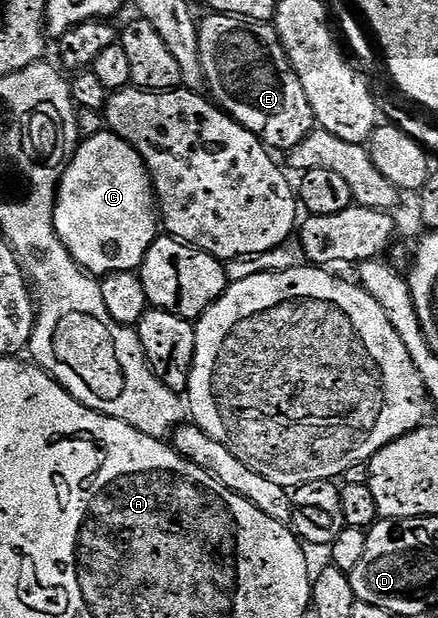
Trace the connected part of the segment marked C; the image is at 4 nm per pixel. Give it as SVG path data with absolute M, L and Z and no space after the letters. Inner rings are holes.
M102 130L96 136L91 136L79 149L74 149L73 155L68 159L57 183L57 191L55 193L55 229L61 238L61 242L69 250L71 257L79 263L80 268L84 272L96 277L104 278L113 275L115 272L132 272L142 265L145 254L149 250L149 246L157 238L155 232L155 224L157 228L157 197L155 189L151 187L151 174L147 171L147 162L141 154L137 154L137 150L131 144L125 143L119 136L110 130Z

